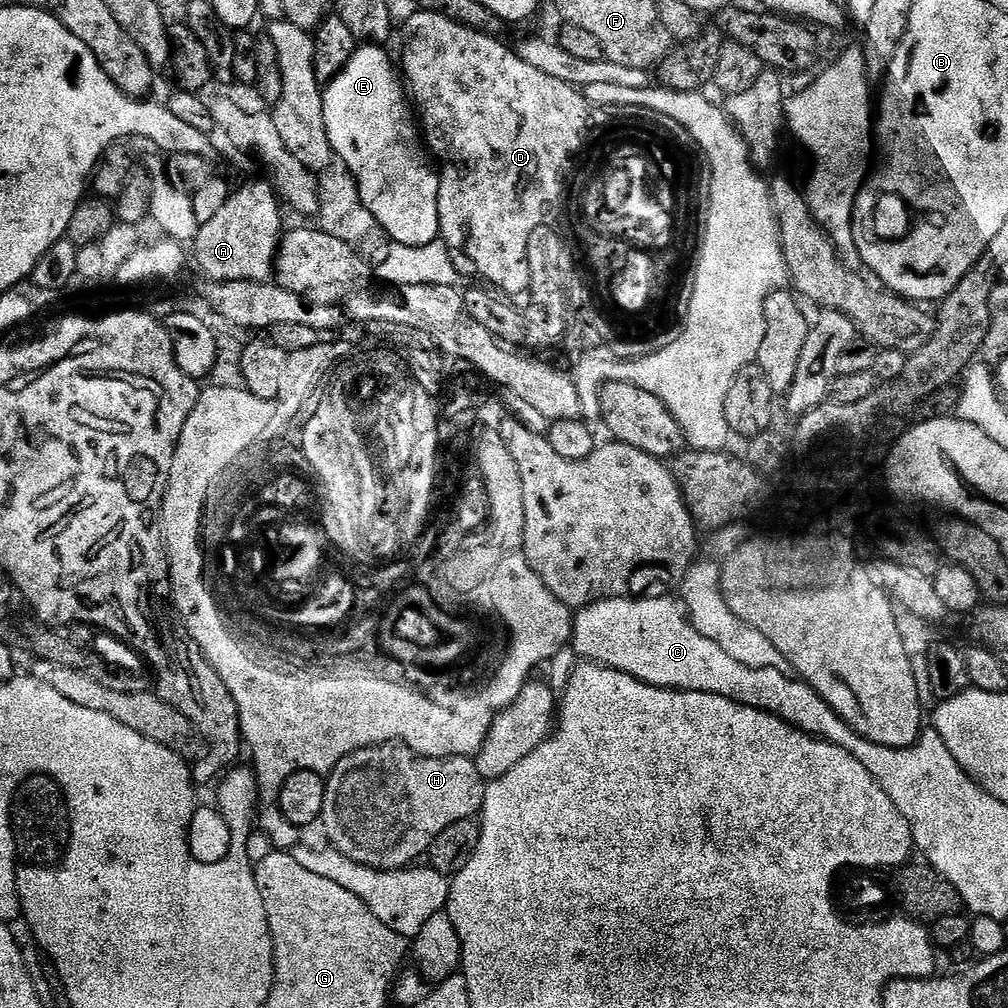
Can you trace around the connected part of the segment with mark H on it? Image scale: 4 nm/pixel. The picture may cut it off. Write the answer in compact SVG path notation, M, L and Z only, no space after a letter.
M389 742L386 744L375 744L369 748L358 750L354 754L344 756L342 762L338 762L338 766L327 773L325 786L325 808L322 819L322 827L324 832L329 836L331 847L344 853L348 858L354 859L358 863L365 864L366 867L374 867L381 869L405 869L415 865L416 860L427 853L428 848L434 842L434 838L438 838L438 834L442 834L442 830L446 830L446 826L454 826L454 822L459 820L471 820L484 807L484 790L486 781L478 774L478 766L475 759L466 756L454 757L424 757L415 754L409 755L409 760L404 760L406 748L403 743Z

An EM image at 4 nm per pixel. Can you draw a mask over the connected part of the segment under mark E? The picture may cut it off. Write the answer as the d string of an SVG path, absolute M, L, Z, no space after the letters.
M364 44L357 47L355 54L351 56L350 62L336 73L335 76L327 83L325 87L324 98L323 98L323 116L325 122L325 128L327 130L327 137L330 138L330 144L335 150L336 154L344 160L347 168L355 178L357 186L359 188L361 200L374 218L381 224L383 230L387 233L391 241L397 245L408 245L408 246L422 246L428 245L430 242L436 240L440 233L440 219L438 218L438 190L440 189L440 179L435 167L430 166L431 159L420 141L418 133L418 124L414 122L412 116L412 106L403 84L399 71L394 68L393 62L389 56L376 44Z

